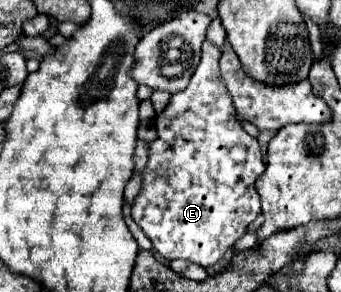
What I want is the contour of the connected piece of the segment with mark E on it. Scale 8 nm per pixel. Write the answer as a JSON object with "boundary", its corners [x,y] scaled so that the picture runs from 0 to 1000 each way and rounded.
{"boundary":[[[595,144],[589,212],[554,295],[507,322],[484,377],[455,397],[460,473],[437,486],[431,568],[413,596],[413,658],[384,705],[390,753],[484,890],[501,897],[537,884],[595,918],[636,904],[642,884],[677,856],[695,815],[718,801],[730,760],[765,733],[748,616],[777,582],[760,486],[736,473],[689,404],[683,342],[648,267],[642,199],[648,171],[613,144]]]}

